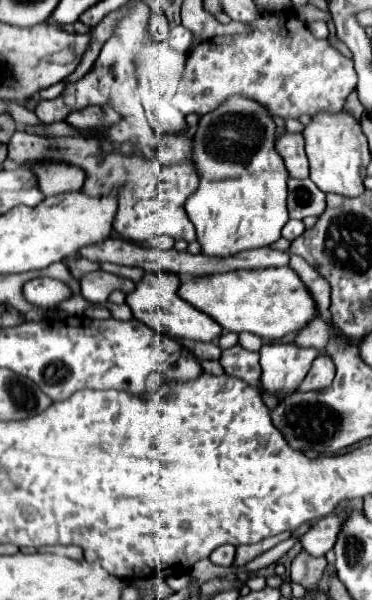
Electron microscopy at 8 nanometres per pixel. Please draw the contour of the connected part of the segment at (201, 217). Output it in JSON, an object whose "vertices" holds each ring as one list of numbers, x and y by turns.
{"vertices":[[231,96,223,108,201,116,199,126,193,128,193,162,201,176,199,188,185,202,189,220,195,226,197,242,201,244,201,254,205,256,235,256,237,252,271,246,281,238,281,228,287,218,287,168,281,156,275,152,275,124,271,114,255,104,253,100,243,100,241,96]]}

